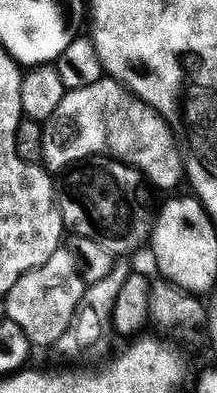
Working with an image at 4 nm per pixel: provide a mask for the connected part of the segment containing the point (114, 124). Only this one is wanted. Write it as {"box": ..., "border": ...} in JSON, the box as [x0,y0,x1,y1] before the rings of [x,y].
{"box":[41,77,183,191],"border":[[[102,77],[85,87],[66,90],[63,101],[59,101],[59,109],[44,120],[43,127],[41,155],[50,172],[68,172],[74,165],[108,152],[112,158],[141,172],[156,190],[158,187],[169,191],[173,183],[180,179],[182,182],[183,156],[168,121],[115,79]]]}

